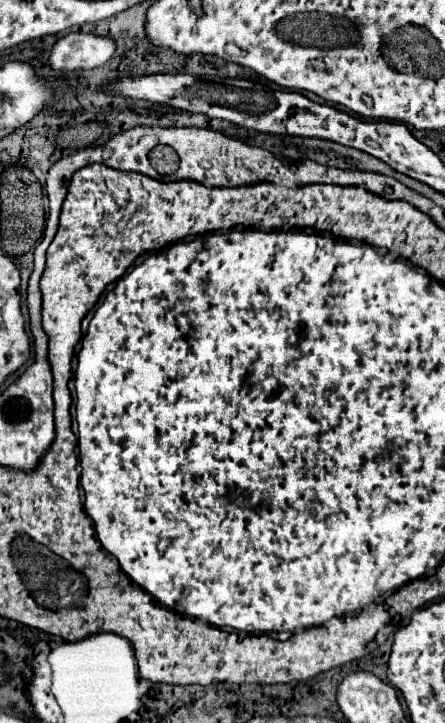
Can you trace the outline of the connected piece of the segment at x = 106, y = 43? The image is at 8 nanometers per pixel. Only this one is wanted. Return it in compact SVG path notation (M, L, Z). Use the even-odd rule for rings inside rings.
M69 33L55 43L49 65L53 71L87 71L107 63L113 53L115 41L109 37Z

